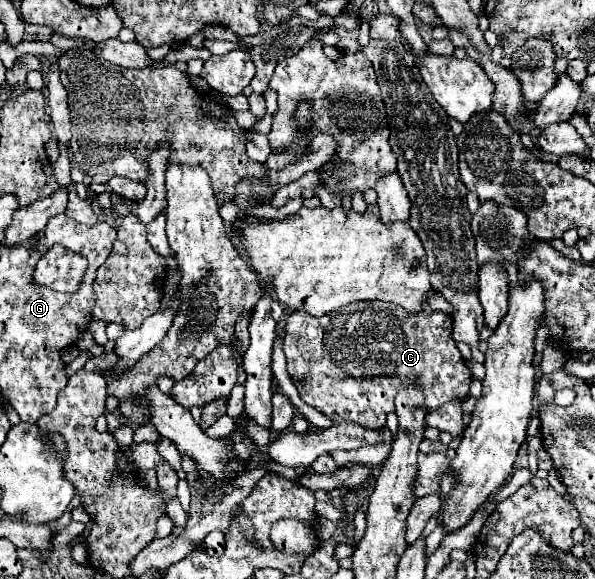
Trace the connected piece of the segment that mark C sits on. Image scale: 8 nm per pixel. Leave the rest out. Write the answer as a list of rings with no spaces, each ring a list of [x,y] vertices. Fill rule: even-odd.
[[[377,300],[353,302],[347,308],[321,318],[313,318],[303,310],[291,312],[285,324],[283,352],[287,356],[287,372],[299,388],[303,402],[317,408],[333,422],[357,422],[375,430],[377,426],[385,426],[385,416],[395,410],[395,394],[409,382],[423,386],[425,406],[429,406],[429,412],[437,410],[451,398],[463,400],[469,394],[471,372],[465,368],[465,360],[451,338],[453,320],[449,314],[439,314],[428,303],[426,305],[427,308],[417,314],[409,314],[401,306]]]

